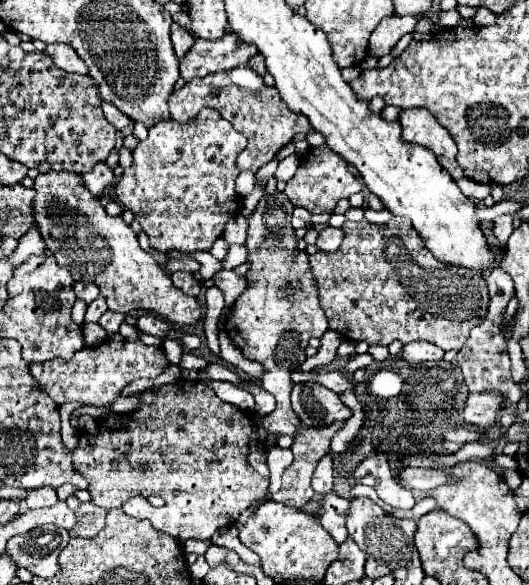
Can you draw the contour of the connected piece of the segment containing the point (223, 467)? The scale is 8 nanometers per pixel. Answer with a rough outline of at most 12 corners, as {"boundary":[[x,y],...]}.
{"boundary":[[199,381],[79,435],[91,501],[159,495],[171,537],[211,539],[269,481],[251,421]]}

